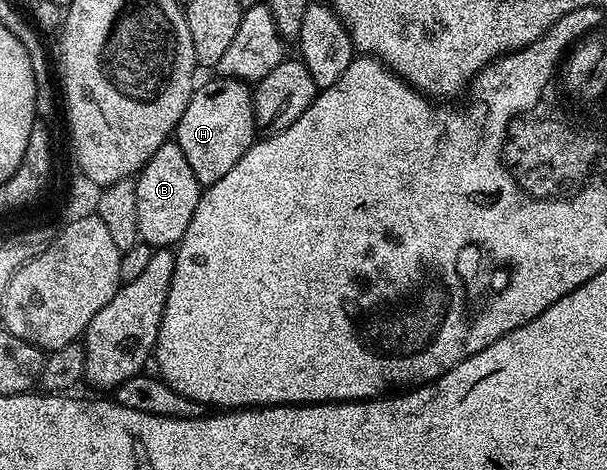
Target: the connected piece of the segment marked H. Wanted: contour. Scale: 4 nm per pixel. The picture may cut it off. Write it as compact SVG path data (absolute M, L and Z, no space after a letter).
M232 78L216 79L196 85L193 97L187 102L187 110L183 110L183 118L179 118L175 133L175 143L179 150L183 150L195 178L203 186L219 182L219 178L223 178L223 174L227 174L227 170L231 170L231 166L235 166L235 162L239 162L239 158L243 158L243 154L253 145L253 132L258 131L253 120L253 93L250 85L246 81Z

